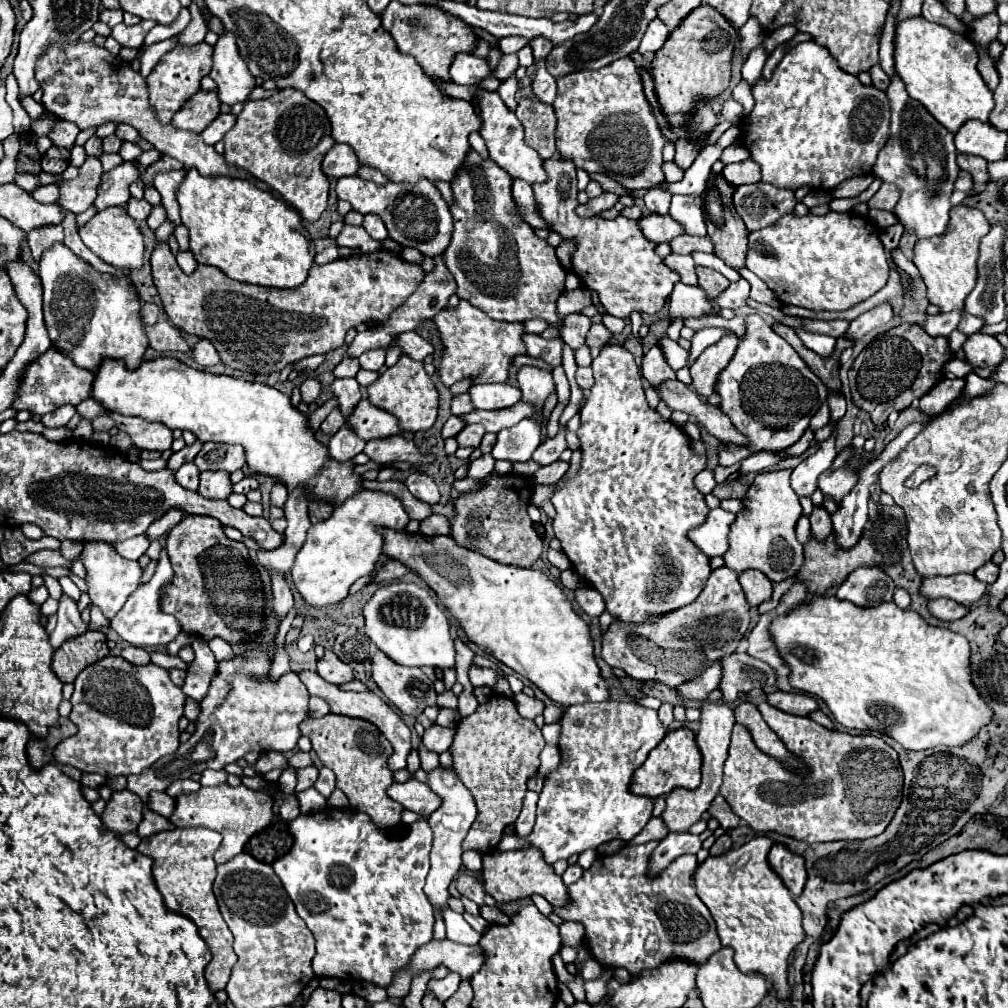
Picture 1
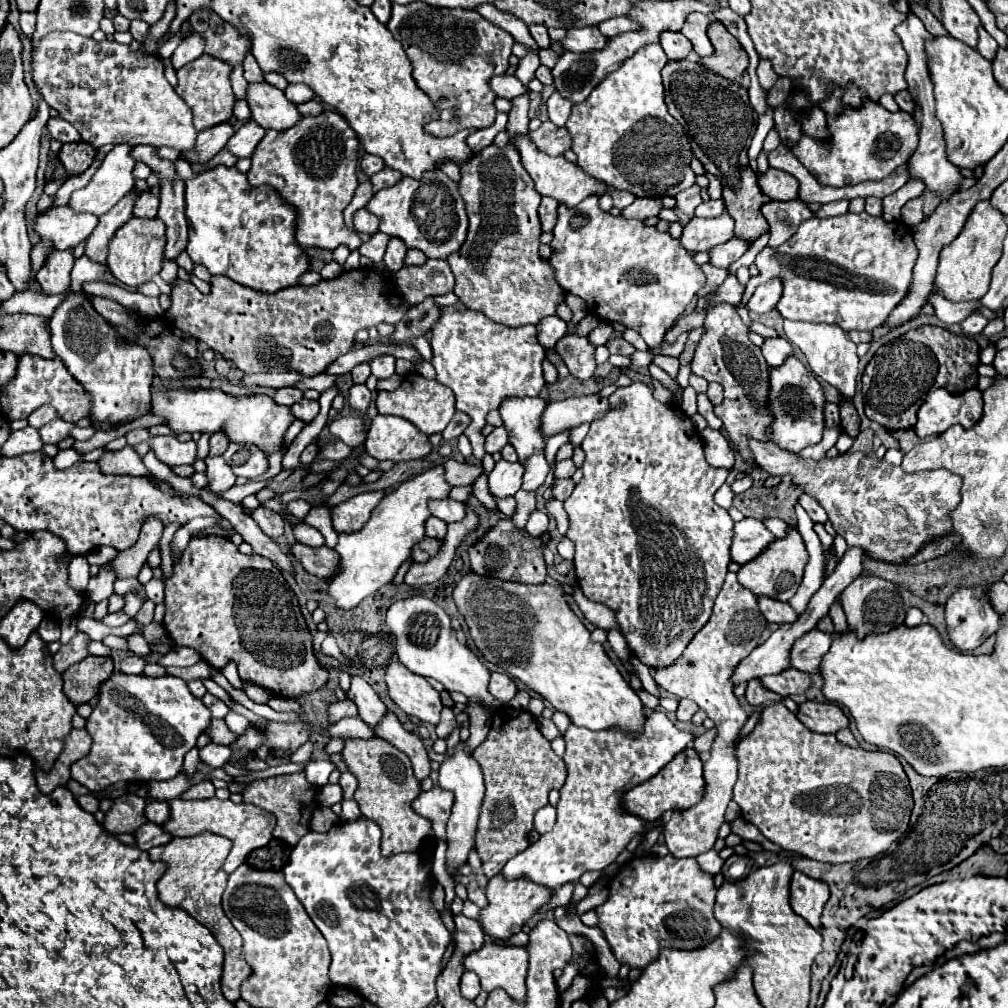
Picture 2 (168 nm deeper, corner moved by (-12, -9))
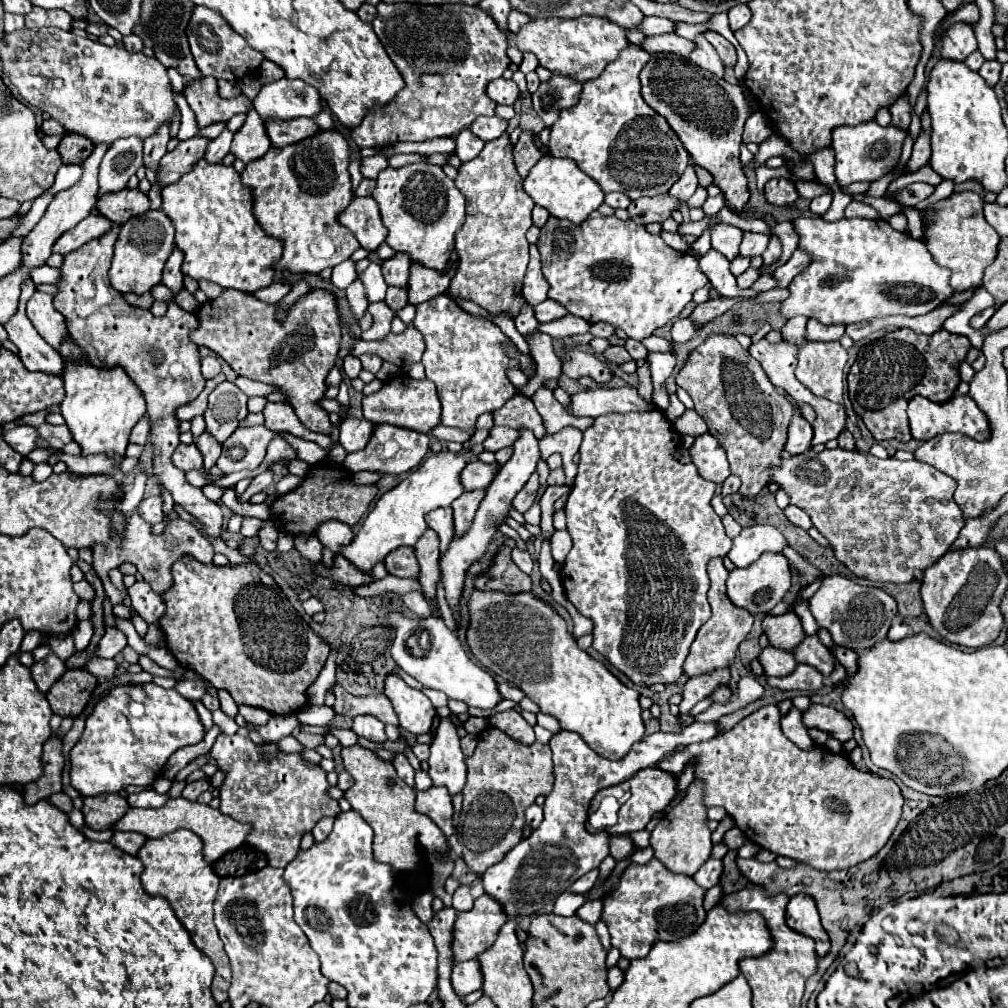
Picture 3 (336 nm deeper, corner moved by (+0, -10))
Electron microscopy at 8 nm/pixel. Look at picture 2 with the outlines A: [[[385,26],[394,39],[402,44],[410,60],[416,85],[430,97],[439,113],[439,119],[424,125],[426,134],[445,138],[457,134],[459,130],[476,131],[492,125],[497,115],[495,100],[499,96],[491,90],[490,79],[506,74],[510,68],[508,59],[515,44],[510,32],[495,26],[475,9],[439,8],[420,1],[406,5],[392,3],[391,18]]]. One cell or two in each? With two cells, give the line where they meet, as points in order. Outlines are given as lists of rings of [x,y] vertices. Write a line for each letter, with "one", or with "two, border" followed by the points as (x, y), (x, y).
A: one

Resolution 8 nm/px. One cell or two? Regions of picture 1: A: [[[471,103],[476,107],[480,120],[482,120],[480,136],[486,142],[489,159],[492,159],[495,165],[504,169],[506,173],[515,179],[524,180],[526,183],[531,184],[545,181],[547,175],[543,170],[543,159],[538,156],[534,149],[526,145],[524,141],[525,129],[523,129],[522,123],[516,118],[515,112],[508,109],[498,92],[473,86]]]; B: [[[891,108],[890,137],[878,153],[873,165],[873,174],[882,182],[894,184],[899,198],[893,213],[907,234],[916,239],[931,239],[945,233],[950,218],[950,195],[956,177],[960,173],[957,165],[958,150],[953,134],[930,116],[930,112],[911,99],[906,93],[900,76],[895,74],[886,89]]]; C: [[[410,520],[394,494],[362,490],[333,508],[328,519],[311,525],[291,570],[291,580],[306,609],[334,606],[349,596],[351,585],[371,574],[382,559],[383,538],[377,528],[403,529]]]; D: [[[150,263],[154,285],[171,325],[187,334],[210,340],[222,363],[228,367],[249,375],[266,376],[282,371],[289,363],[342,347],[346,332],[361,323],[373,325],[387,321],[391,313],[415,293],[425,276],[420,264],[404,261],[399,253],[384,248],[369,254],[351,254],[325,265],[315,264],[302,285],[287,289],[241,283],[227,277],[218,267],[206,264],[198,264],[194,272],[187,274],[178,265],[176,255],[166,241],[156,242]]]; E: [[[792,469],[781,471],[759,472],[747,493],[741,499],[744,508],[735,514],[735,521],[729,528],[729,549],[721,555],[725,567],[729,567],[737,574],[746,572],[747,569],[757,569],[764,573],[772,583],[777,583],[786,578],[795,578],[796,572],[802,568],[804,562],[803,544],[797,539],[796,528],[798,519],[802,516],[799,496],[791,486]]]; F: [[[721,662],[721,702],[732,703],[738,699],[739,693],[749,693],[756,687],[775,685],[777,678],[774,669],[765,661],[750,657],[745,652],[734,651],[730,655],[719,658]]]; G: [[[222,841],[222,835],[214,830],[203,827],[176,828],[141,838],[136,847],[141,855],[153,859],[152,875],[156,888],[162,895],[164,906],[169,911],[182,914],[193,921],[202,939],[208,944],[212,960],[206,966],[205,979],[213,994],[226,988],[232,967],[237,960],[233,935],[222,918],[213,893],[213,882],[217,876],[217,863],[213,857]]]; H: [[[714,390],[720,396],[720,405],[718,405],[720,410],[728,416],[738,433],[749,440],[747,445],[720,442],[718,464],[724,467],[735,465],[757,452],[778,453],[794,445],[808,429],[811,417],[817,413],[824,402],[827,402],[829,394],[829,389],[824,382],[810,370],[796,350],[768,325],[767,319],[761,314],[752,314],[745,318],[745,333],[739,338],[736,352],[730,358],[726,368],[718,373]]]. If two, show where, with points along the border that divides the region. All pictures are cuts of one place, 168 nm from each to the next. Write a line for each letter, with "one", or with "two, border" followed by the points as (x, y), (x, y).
A: one
B: one
C: one
D: one
E: one
F: one
G: one
H: one

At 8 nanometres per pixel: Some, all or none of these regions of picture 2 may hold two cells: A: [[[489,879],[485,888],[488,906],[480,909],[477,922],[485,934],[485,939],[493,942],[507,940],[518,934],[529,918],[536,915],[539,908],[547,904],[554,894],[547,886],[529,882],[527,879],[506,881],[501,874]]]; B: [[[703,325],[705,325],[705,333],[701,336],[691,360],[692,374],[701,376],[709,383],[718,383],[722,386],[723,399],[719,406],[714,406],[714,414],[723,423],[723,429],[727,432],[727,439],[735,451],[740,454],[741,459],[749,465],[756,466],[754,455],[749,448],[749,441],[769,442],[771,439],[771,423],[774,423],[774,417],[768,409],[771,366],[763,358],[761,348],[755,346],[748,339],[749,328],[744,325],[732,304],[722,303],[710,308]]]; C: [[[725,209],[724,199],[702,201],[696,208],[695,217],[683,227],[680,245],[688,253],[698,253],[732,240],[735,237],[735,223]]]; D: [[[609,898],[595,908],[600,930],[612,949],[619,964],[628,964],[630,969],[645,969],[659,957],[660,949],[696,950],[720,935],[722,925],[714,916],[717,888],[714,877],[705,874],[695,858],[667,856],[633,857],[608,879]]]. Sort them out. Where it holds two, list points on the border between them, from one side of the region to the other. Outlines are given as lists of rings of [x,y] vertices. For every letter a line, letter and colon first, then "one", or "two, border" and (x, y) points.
A: one
B: one
C: two, border (724, 213), (722, 212), (714, 217), (695, 217)
D: one

